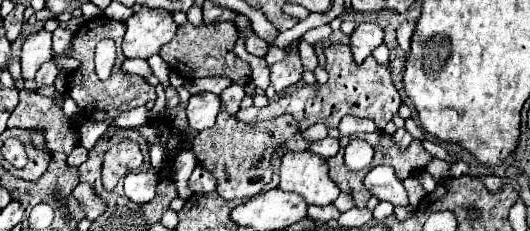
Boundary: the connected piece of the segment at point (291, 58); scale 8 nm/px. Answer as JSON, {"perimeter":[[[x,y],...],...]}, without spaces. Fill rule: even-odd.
{"perimeter":[[[292,40],[284,50],[286,50],[286,58],[282,62],[276,62],[270,68],[270,80],[272,86],[276,88],[276,92],[280,94],[284,88],[296,84],[302,78],[302,62],[300,62],[300,54],[298,54],[298,42],[300,40]]]}

